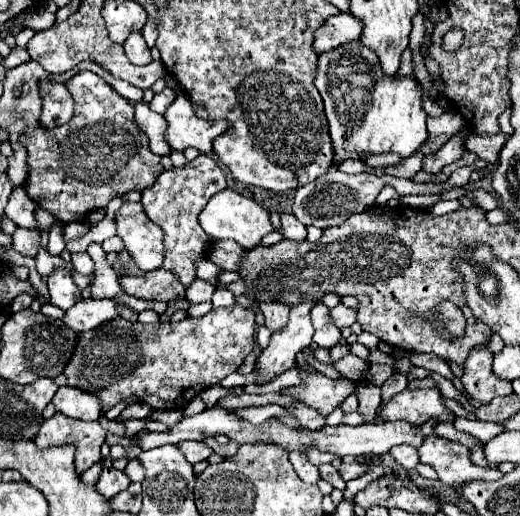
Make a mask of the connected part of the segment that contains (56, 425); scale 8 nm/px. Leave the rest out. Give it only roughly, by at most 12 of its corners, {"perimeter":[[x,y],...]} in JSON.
{"perimeter":[[54,415],[44,421],[38,449],[74,445],[76,473],[102,459],[108,433],[124,433],[114,419],[84,423]]}

